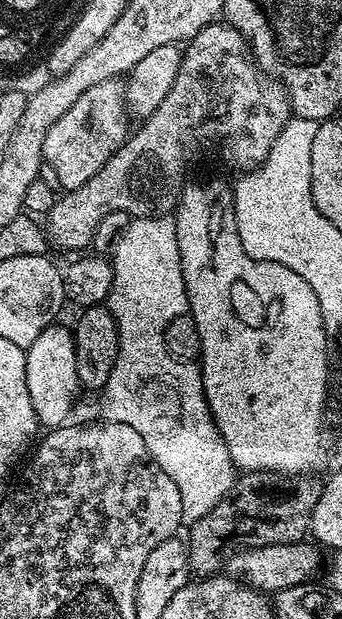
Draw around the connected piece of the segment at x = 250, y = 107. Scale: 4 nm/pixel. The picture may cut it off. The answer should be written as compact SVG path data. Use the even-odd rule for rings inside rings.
M212 23L206 25L201 31L197 31L197 35L186 42L182 54L183 62L177 71L177 79L173 79L173 87L169 87L169 95L165 95L165 99L161 102L161 107L157 107L157 111L153 111L153 115L146 117L142 124L140 124L143 126L141 126L136 133L134 130L134 132L128 136L123 146L105 163L105 167L101 167L101 171L97 171L97 175L93 175L93 179L81 183L81 187L66 190L66 192L56 200L53 211L49 211L45 215L45 232L49 238L50 244L54 246L54 248L56 245L59 249L79 249L75 251L86 250L88 246L90 246L93 235L97 231L97 223L101 223L101 219L105 219L105 215L109 215L113 211L125 211L133 219L137 217L157 217L170 214L175 206L178 205L179 195L183 192L185 184L185 178L183 178L183 176L187 173L187 160L189 160L199 148L212 149L229 168L239 169L238 171L255 169L263 162L265 155L269 155L269 147L273 145L277 139L277 135L281 133L281 127L285 127L285 123L290 121L293 116L291 104L282 88L280 88L276 82L260 73L259 66L256 65L254 60L249 56L247 42L244 41L242 35L229 24Z

